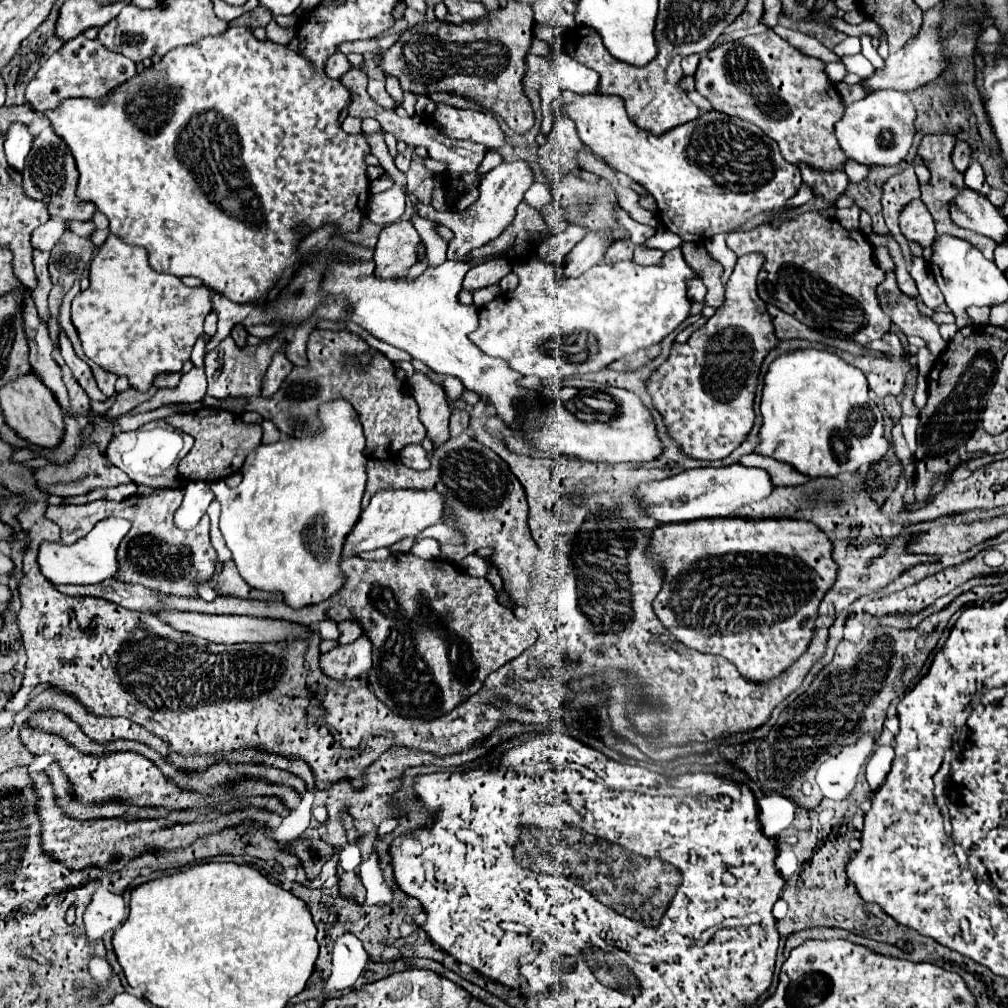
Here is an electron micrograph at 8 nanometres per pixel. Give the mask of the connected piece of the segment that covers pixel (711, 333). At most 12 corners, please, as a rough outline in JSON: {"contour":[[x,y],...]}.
{"contour":[[740,256],[726,298],[646,390],[688,458],[748,438],[778,342]]}

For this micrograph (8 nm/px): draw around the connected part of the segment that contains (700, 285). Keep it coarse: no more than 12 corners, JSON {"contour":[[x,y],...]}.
{"contour":[[690,282],[690,300],[702,302],[706,296],[704,282]]}

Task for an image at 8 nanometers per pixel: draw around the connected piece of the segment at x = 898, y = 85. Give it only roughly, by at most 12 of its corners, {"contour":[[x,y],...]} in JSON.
{"contour":[[940,6],[882,70],[860,84],[866,92],[912,90],[946,64],[936,26]]}

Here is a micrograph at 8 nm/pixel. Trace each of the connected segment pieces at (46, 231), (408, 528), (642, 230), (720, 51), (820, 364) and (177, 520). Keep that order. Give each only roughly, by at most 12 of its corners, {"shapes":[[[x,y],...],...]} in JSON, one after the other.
{"shapes":[[[50,218],[32,232],[32,246],[52,250],[68,222]],[[380,490],[342,558],[444,522],[434,490]],[[628,212],[618,222],[628,230],[634,244],[654,236],[654,228],[636,222]],[[772,30],[700,58],[696,90],[790,164],[842,168],[824,62]],[[816,348],[764,376],[756,452],[810,478],[884,458],[864,372]],[[210,484],[182,486],[184,502],[174,524],[192,530],[206,514],[215,495]]]}

